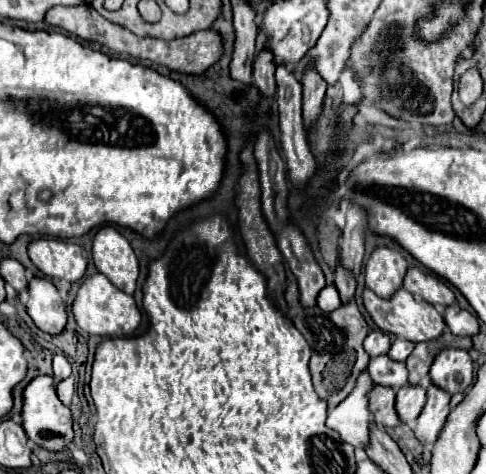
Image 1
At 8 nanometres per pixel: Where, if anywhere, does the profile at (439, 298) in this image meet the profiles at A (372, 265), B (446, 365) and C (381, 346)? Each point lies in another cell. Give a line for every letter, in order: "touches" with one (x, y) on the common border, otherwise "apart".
A: touches (404, 276)
B: apart
C: apart

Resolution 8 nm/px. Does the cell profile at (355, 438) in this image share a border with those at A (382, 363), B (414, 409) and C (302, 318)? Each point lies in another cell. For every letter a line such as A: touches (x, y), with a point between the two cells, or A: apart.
A: touches (370, 377)
B: apart
C: touches (350, 390)

